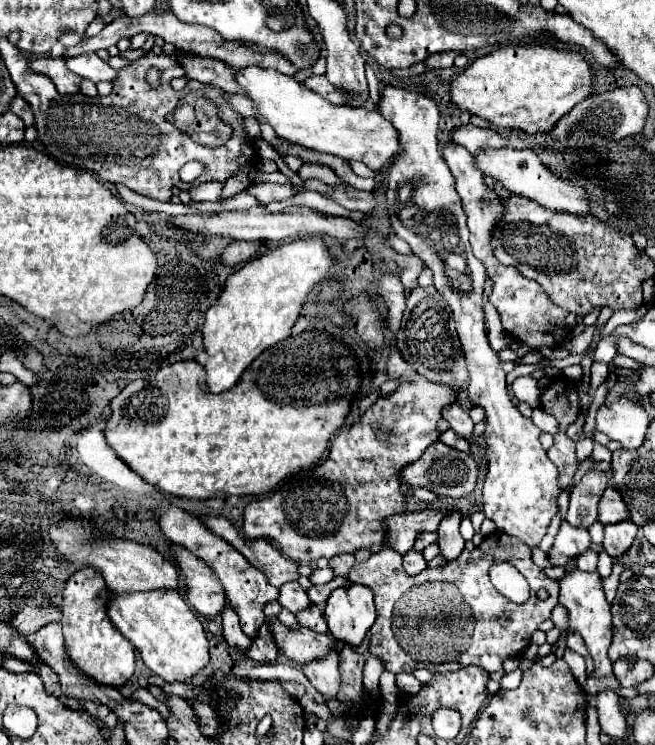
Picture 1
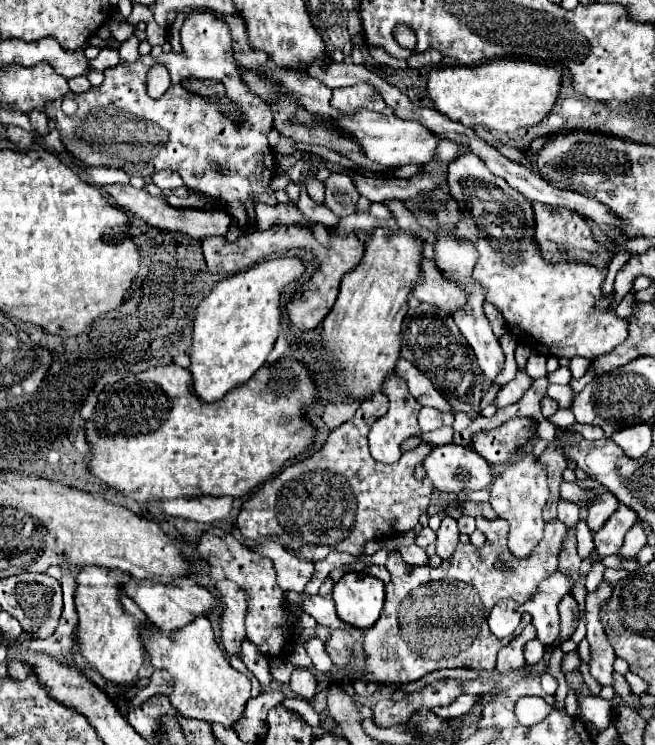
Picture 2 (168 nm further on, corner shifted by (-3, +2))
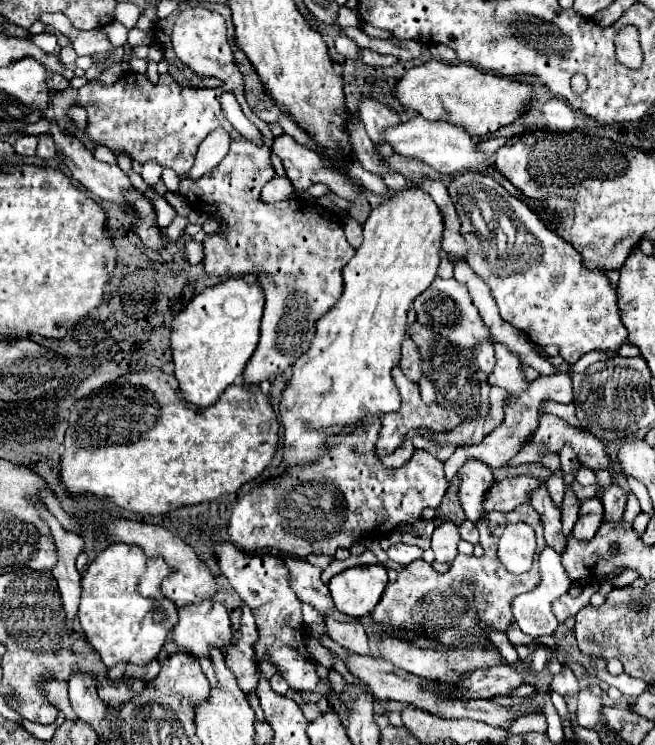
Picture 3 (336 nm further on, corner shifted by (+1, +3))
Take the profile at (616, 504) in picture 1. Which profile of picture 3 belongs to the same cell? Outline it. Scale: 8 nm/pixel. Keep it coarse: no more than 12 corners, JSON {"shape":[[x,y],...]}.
{"shape":[[598,498],[580,504],[580,518],[572,536],[590,540],[604,520]]}

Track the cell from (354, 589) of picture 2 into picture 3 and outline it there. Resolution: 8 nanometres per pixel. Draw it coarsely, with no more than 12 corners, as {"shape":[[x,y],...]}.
{"shape":[[382,564],[348,568],[328,588],[336,610],[362,618],[378,604]]}

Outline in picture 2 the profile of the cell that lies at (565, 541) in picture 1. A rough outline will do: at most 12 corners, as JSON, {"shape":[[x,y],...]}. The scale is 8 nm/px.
{"shape":[[566,499],[558,501],[558,519],[566,527],[578,523],[580,507]]}

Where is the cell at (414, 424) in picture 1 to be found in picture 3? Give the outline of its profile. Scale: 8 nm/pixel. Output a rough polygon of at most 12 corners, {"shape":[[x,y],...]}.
{"shape":[[380,416],[254,486],[242,550],[334,556],[438,508],[442,462],[374,456]]}

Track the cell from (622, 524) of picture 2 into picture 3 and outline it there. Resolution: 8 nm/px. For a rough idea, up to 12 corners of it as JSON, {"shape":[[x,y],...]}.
{"shape":[[612,484],[600,500],[604,518],[620,522],[626,508],[626,494]]}

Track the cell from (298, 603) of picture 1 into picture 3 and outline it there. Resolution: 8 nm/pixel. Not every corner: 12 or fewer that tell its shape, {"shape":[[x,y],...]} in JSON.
{"shape":[[324,614],[326,634],[348,652],[370,654],[360,620]]}

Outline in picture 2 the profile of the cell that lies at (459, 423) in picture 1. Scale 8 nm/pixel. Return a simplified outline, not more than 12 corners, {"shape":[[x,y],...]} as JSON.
{"shape":[[398,359],[396,375],[406,379],[422,405],[452,411],[430,379],[406,359]]}

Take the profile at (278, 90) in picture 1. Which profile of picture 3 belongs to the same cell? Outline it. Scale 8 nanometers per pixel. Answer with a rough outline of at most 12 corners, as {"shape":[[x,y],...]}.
{"shape":[[420,114],[384,142],[442,174],[484,170],[490,158],[450,122]]}

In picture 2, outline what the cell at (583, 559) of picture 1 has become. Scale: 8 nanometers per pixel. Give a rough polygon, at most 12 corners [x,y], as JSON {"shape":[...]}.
{"shape":[[594,563],[588,577],[586,589],[596,591],[602,577],[604,565]]}

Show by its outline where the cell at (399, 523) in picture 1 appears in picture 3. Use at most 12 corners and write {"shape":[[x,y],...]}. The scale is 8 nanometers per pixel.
{"shape":[[534,476],[504,478],[484,496],[484,512],[528,502]]}

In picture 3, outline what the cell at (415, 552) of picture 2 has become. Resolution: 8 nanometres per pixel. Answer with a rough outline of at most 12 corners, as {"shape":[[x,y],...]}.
{"shape":[[402,542],[390,546],[388,558],[406,566],[420,560],[418,546]]}

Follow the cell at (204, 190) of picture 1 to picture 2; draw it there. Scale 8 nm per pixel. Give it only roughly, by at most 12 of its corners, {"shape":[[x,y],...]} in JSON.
{"shape":[[172,171],[152,175],[156,187],[170,189],[182,185],[180,175]]}

